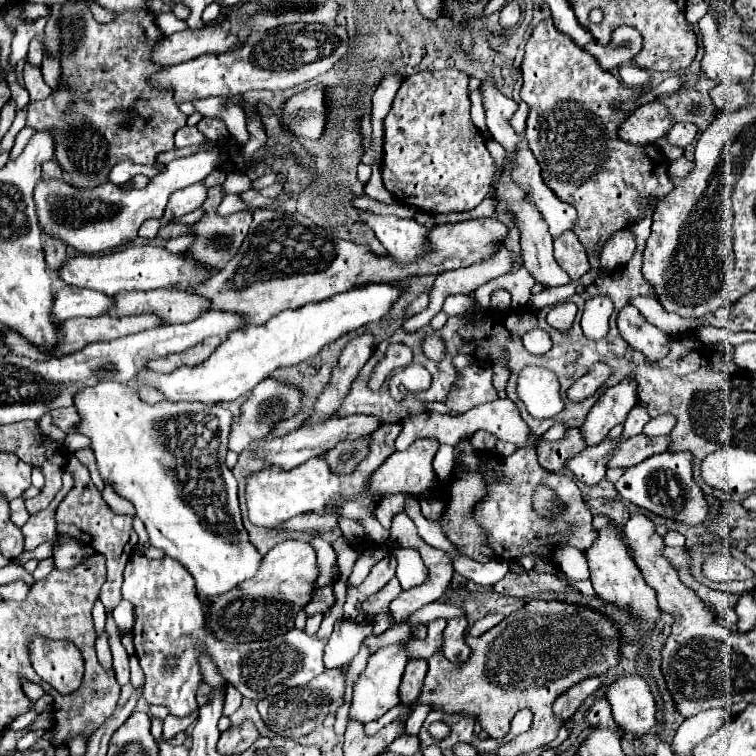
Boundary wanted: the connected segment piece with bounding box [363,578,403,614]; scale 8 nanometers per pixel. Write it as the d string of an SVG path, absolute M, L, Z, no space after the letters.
M393 578L393 580L389 580L377 594L373 594L373 596L369 596L365 602L363 602L363 610L365 612L389 612L389 604L391 604L391 600L395 598L395 596L399 596L401 594L401 584L399 584L399 580L397 578Z

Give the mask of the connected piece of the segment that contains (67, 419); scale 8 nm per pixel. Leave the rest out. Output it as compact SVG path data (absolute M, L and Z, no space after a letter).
M73 406L61 408L61 410L51 410L51 416L53 416L53 422L61 430L69 430L69 426L73 426L77 422L77 410L73 410Z

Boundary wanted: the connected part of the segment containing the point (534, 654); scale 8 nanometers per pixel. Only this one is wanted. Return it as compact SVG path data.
M543 600L525 604L479 638L469 636L469 646L473 654L463 664L449 662L437 650L427 660L429 670L421 696L411 704L395 706L381 720L365 726L365 734L371 736L391 722L405 724L417 704L429 704L431 710L447 714L469 714L494 739L509 732L514 715L523 708L533 712L535 728L553 726L559 730L561 722L551 712L553 700L583 678L599 676L619 662L619 634L609 618L591 608Z

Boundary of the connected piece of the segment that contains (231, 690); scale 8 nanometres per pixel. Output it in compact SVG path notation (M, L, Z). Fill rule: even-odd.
M227 685L223 715L230 716L241 705L242 695L233 686Z

